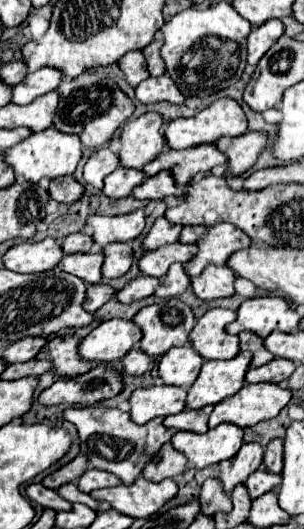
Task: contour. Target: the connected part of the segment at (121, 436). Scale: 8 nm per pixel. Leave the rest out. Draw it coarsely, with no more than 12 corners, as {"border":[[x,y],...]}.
{"border":[[103,405],[65,411],[89,467],[131,485],[177,433]]}

